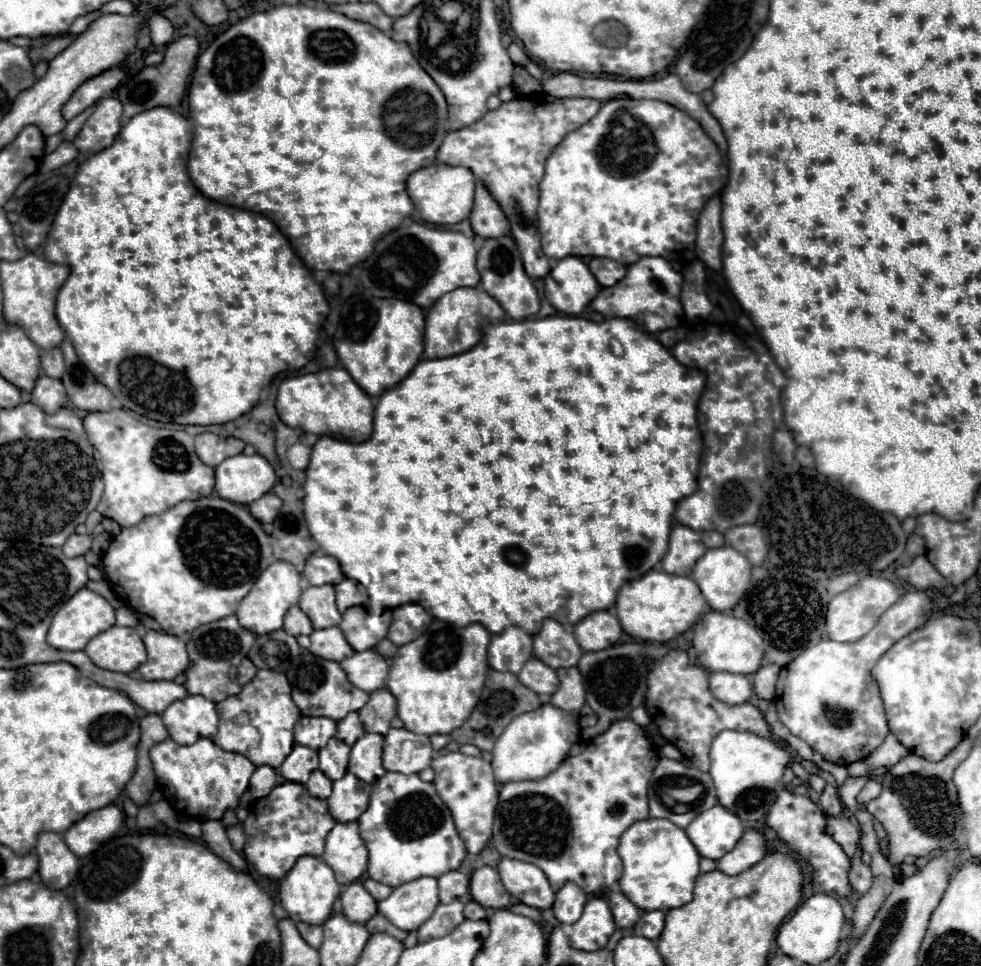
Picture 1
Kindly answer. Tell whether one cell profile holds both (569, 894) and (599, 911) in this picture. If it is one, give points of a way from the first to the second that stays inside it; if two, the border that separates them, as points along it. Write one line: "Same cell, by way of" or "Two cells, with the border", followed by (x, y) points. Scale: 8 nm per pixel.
Two cells, with the border (569, 926), (571, 924), (576, 923), (576, 921), (580, 919), (581, 912), (583, 912), (584, 910), (584, 905), (588, 902), (588, 899), (590, 897)

